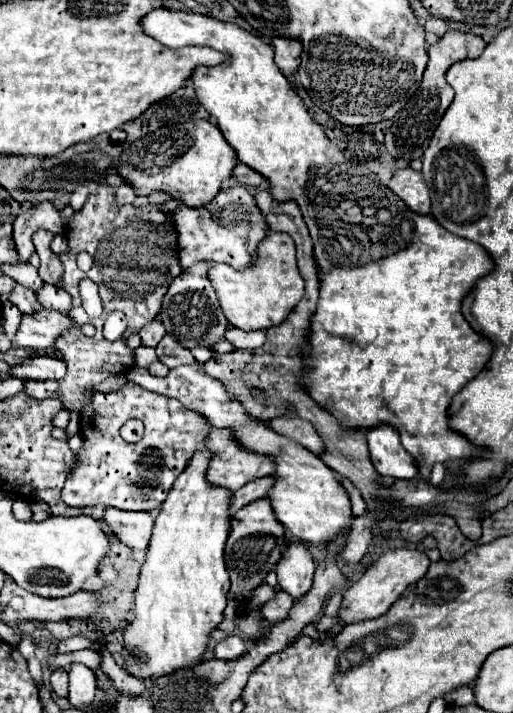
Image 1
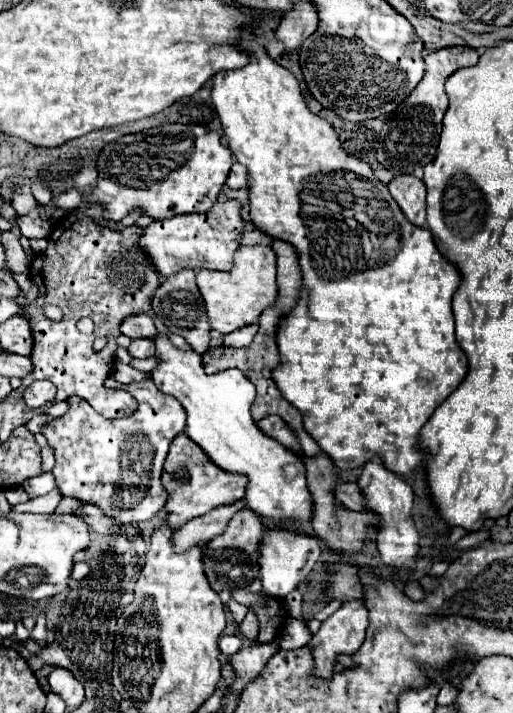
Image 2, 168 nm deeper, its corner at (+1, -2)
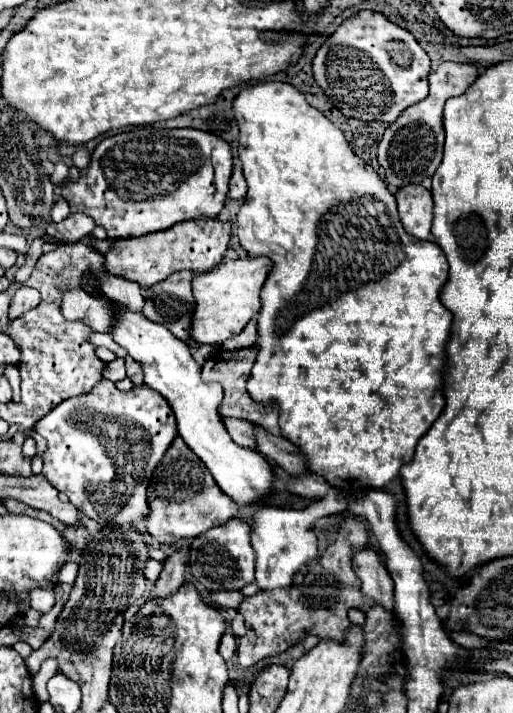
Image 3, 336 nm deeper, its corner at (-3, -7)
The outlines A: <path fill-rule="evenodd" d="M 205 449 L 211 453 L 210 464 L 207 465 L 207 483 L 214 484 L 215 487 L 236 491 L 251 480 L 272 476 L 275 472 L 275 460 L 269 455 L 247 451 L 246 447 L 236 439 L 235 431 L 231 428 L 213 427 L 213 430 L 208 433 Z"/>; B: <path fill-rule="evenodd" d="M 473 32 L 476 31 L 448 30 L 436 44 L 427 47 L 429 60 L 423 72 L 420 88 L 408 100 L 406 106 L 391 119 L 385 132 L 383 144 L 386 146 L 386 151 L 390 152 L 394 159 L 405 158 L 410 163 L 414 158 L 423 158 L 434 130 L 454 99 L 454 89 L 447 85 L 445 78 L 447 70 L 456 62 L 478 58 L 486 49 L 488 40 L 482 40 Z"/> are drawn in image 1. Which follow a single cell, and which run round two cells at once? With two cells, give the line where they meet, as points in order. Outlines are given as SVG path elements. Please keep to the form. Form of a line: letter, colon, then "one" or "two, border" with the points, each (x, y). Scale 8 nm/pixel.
A: one
B: one

